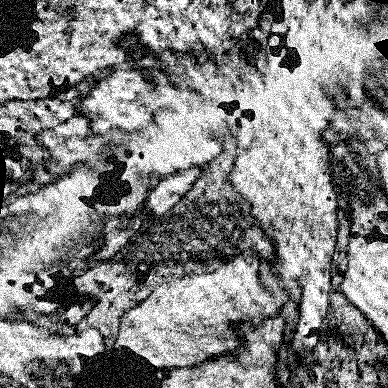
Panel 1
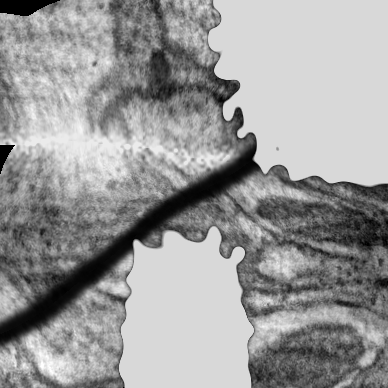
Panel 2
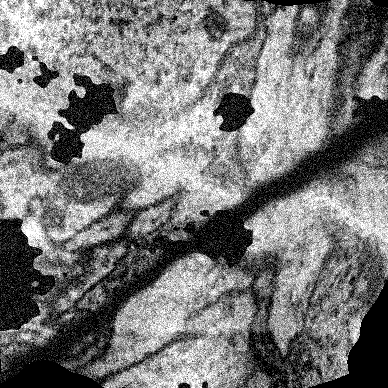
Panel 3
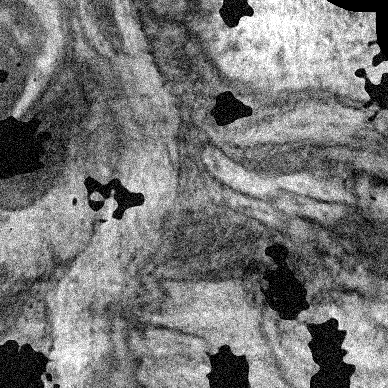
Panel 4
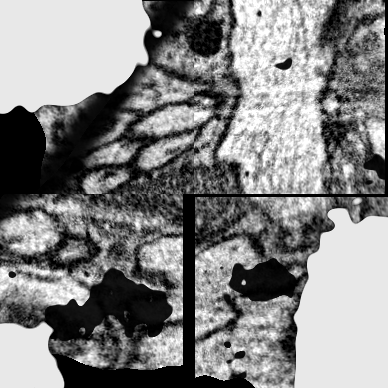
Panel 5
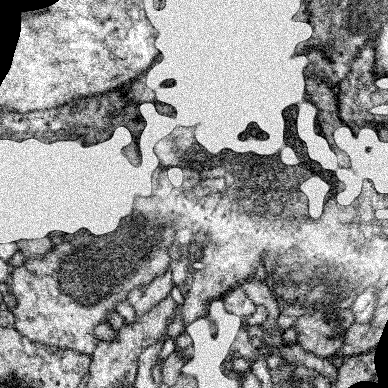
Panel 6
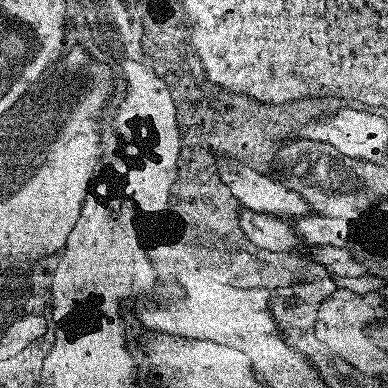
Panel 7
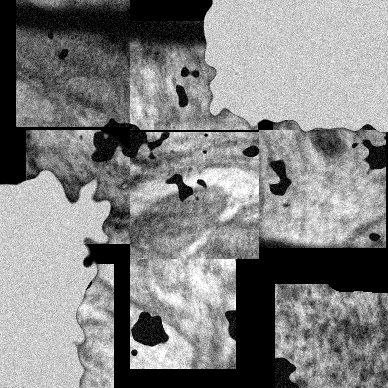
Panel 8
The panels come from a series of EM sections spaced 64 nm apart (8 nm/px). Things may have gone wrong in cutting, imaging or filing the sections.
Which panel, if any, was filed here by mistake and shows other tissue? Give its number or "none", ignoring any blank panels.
6

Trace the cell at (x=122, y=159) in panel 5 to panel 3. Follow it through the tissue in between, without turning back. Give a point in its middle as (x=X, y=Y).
(x=103, y=233)

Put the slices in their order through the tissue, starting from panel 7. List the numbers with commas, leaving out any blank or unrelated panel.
7, 4, 3, 1, 5, 8, 2

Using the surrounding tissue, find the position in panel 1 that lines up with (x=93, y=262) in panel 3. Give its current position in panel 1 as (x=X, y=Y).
(x=87, y=246)

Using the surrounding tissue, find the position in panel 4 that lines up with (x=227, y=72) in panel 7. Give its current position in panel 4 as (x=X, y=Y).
(x=239, y=67)

